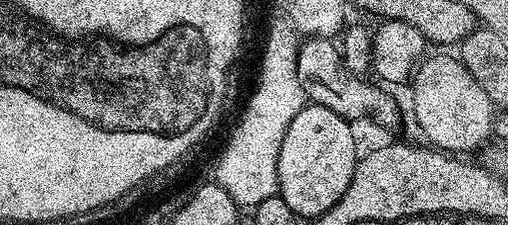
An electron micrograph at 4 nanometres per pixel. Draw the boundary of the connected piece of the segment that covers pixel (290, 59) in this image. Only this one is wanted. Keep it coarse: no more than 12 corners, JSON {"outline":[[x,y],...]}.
{"outline":[[267,27],[261,91],[220,158],[221,183],[252,209],[278,194],[279,145],[307,106],[299,37]]}

